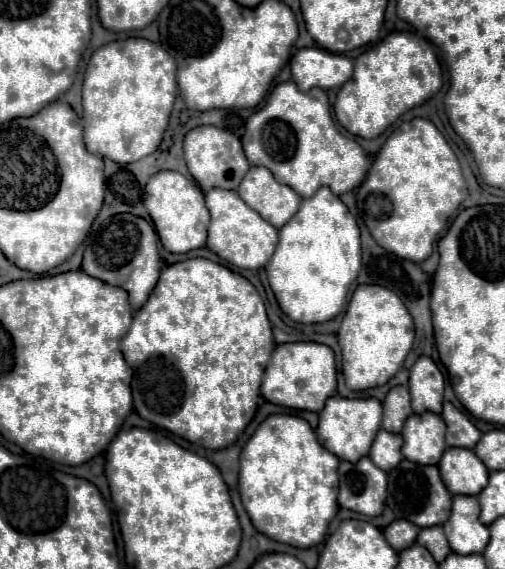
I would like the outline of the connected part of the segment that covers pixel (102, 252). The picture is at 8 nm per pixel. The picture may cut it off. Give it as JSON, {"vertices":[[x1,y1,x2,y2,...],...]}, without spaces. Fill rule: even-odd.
{"vertices":[[116,214,104,220,100,228,88,236,82,270,106,284,124,288,130,294,132,308,140,308,148,300,160,274,158,236,152,224,134,214]]}

